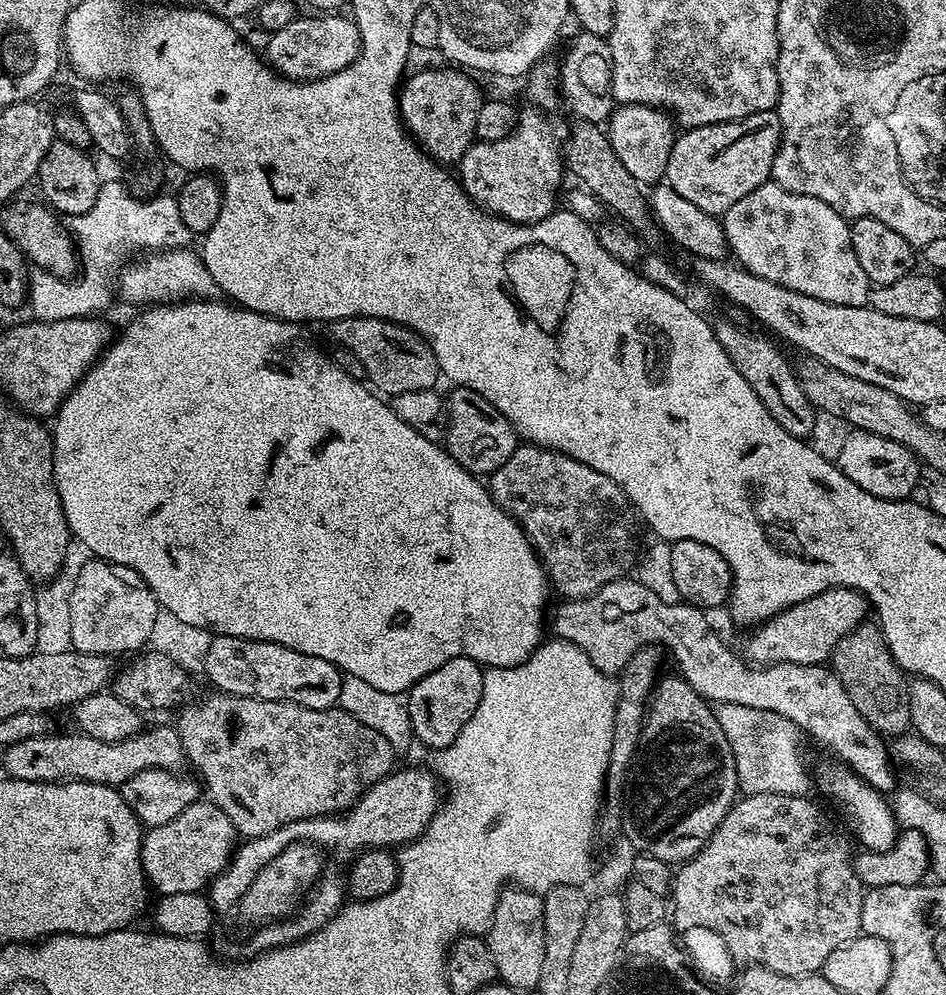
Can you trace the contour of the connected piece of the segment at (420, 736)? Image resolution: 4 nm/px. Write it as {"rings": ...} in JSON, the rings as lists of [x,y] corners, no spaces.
{"rings":[[[465,656],[450,658],[442,662],[438,670],[426,674],[426,678],[406,693],[413,737],[431,750],[449,748],[454,738],[458,738],[462,726],[470,722],[474,710],[478,710],[483,681],[484,668]]]}

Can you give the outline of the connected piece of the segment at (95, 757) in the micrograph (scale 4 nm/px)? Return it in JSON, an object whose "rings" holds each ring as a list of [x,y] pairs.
{"rings":[[[175,727],[152,728],[142,730],[117,744],[102,742],[98,738],[90,738],[83,734],[76,736],[52,736],[41,734],[31,736],[17,744],[9,744],[3,749],[4,768],[14,780],[54,784],[65,780],[85,780],[95,784],[124,784],[134,774],[147,768],[179,769],[185,763],[184,747]]]}

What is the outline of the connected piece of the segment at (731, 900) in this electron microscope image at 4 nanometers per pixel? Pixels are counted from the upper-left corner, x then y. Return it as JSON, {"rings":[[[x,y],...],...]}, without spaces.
{"rings":[[[754,794],[741,795],[733,804],[726,818],[714,830],[714,834],[706,842],[704,849],[693,860],[686,860],[674,872],[674,883],[670,893],[670,920],[680,930],[707,930],[720,934],[722,940],[732,953],[732,959],[745,965],[762,963],[770,971],[783,976],[799,976],[801,978],[819,973],[824,967],[826,958],[838,950],[838,946],[846,946],[855,936],[861,935],[862,902],[866,889],[860,883],[854,867],[853,853],[848,853],[848,844],[836,833],[836,828],[824,817],[824,812],[808,796],[791,796],[790,794]]]}

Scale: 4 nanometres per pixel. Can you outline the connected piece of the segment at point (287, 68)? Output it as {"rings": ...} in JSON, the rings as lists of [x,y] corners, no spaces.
{"rings":[[[344,14],[308,15],[312,16],[297,15],[290,26],[267,37],[267,63],[288,80],[321,80],[353,64],[362,51],[362,28],[357,21],[340,16]]]}

